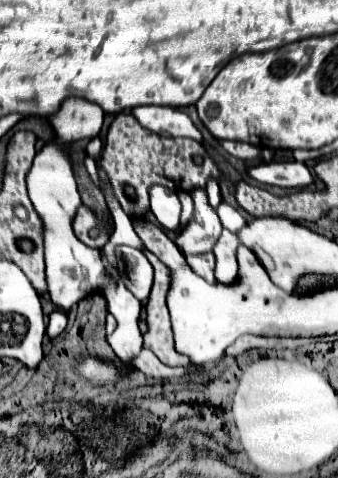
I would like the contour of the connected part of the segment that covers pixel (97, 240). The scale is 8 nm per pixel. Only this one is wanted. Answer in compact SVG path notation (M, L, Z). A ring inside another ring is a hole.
M81 207L75 215L75 221L73 221L73 229L75 229L75 235L89 247L95 247L95 249L103 249L103 245L107 243L109 239L109 233L101 233L99 237L91 237L91 229L97 227L97 219L95 215L91 213L91 209L87 207Z

